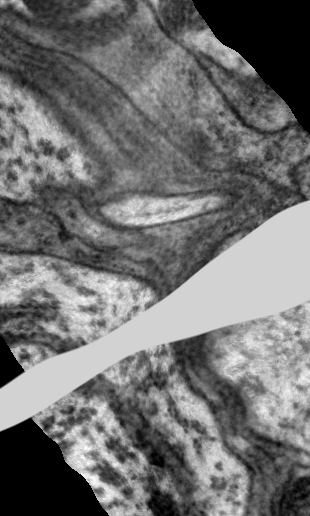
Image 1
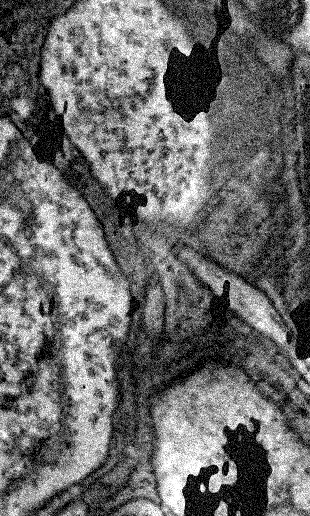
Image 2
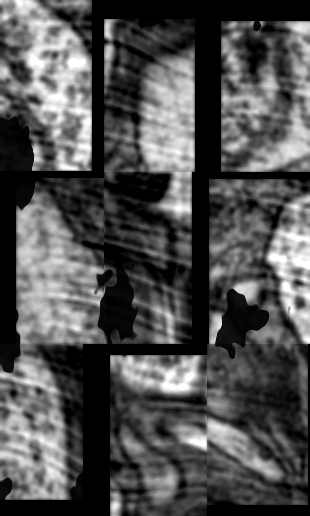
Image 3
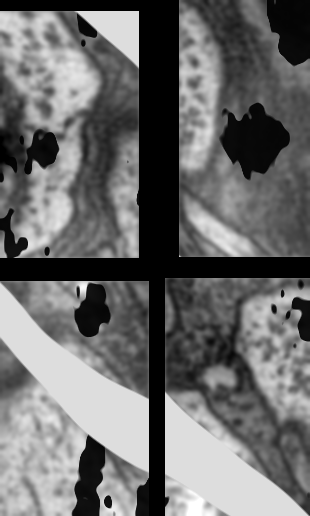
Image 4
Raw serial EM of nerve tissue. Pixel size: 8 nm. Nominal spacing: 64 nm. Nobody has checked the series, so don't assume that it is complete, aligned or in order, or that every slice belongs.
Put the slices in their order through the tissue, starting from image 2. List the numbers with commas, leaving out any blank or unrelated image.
2, 3, 4, 1

